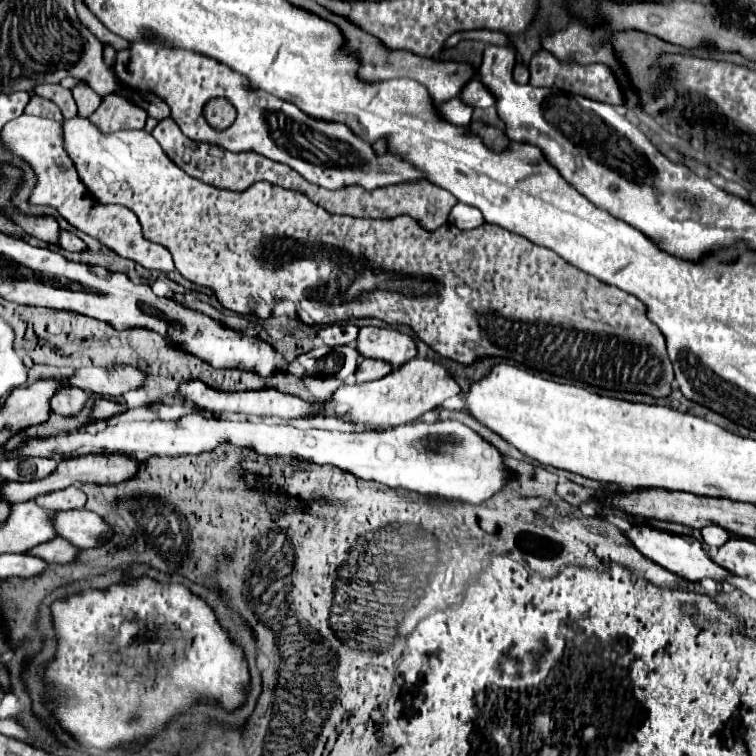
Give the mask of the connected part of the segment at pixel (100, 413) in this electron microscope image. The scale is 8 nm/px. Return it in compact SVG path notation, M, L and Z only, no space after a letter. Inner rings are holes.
M98 399L92 417L94 417L96 421L108 421L108 419L112 419L114 415L120 415L120 413L126 413L126 411L128 411L128 409L126 409L124 405L120 405L120 403Z

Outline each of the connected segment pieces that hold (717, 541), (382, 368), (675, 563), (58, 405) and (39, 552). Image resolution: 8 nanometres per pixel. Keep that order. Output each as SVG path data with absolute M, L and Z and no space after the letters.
M708 525L708 527L702 529L702 537L704 537L704 541L706 541L710 547L722 547L732 535L730 535L724 527Z
M362 359L356 371L356 381L358 383L366 383L366 381L376 381L382 379L384 375L388 375L392 371L392 365L388 365L386 361L372 361L372 359Z
M634 525L630 531L626 531L628 539L636 545L636 549L646 555L648 559L652 559L654 563L662 565L664 569L692 581L692 583L698 583L702 579L714 579L714 581L726 581L732 573L726 571L724 567L716 565L708 553L702 549L702 543L696 541L694 537L688 537L688 535L672 535L672 533L666 533L666 531L658 531L658 529L652 529L648 525Z
M64 387L60 393L56 393L56 397L52 397L52 411L62 415L62 417L74 417L80 415L80 411L84 409L88 397L86 393L82 393L82 389L76 387Z
M56 537L54 541L42 543L30 551L30 555L42 557L48 563L74 563L78 559L78 553L82 549L72 545L70 541L64 541L62 537Z

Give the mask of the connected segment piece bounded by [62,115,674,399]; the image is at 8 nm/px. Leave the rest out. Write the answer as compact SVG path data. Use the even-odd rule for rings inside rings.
M76 115L72 119L64 119L62 141L64 141L64 149L66 149L68 157L72 157L72 163L76 165L80 181L94 195L94 199L100 201L102 205L118 203L118 205L124 205L130 211L134 211L138 221L142 223L144 239L148 239L152 243L160 243L162 247L166 247L172 253L176 269L182 273L182 277L186 277L188 281L192 281L200 287L212 289L214 295L218 297L218 301L222 303L222 307L226 307L230 311L236 311L240 315L256 315L260 319L268 319L280 301L290 299L296 303L296 317L308 327L332 325L338 321L350 321L350 319L362 319L362 317L376 317L376 319L386 321L388 325L402 323L402 325L412 327L416 331L416 335L426 345L430 345L436 353L440 353L442 357L460 361L464 365L472 365L474 361L478 361L482 357L504 357L504 359L512 359L512 361L528 367L532 371L538 371L538 373L550 373L556 377L564 377L570 381L586 383L586 385L608 389L608 391L644 393L644 395L650 395L656 399L668 397L672 393L674 371L672 371L672 363L670 363L668 353L666 353L666 341L664 341L664 335L660 335L660 329L656 329L656 325L652 325L652 321L648 321L644 303L640 303L634 295L624 293L622 289L616 289L614 285L602 283L600 279L576 269L574 265L568 265L562 257L552 253L552 249L544 249L540 245L534 245L526 237L520 237L512 231L506 231L500 225L484 223L476 229L460 231L458 227L446 223L446 225L442 225L442 229L426 231L412 217L356 219L356 217L332 215L326 209L322 209L320 205L312 203L304 193L288 191L288 189L282 189L282 187L276 187L276 185L264 183L264 181L252 185L250 189L246 189L242 193L224 191L224 189L218 189L214 185L202 183L202 181L186 175L180 167L176 167L166 157L166 153L160 149L158 141L150 133L146 133L146 131L118 131L118 133L106 135L106 133L100 133L100 129L96 129L96 125L92 125L88 117L80 117L80 115Z

